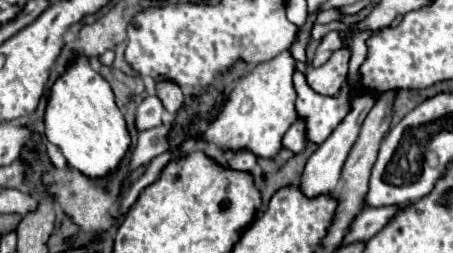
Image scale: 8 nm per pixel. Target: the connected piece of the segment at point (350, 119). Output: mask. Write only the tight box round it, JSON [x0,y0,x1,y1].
[300,87,376,197]

